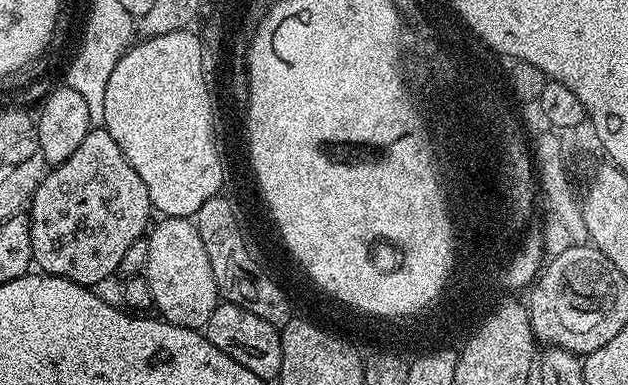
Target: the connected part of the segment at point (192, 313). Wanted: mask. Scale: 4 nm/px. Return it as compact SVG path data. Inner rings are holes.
M162 217L159 222L148 233L148 261L144 272L152 287L154 309L163 321L185 329L205 330L208 319L212 319L212 311L220 304L220 298L200 231L188 217Z

